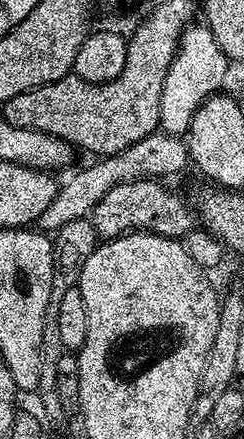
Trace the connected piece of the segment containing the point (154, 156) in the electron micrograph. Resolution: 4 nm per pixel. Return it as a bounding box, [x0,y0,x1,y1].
[38,129,190,233]

